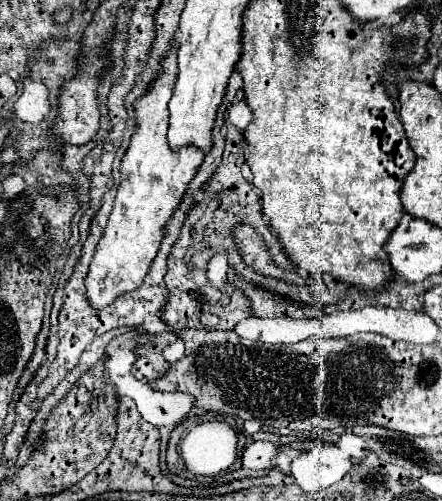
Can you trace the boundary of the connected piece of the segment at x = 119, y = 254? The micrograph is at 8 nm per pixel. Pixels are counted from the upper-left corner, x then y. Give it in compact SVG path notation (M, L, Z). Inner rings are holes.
M173 42L167 58L163 60L163 74L149 92L135 104L137 128L131 138L131 146L121 162L121 184L117 188L113 212L109 216L105 234L95 250L95 256L85 278L85 298L93 310L101 310L115 302L121 294L141 286L147 276L153 258L159 252L161 240L165 236L165 226L173 212L179 208L183 194L197 174L203 154L193 146L171 150L167 144L169 110L167 102L171 98L177 80L177 42Z

